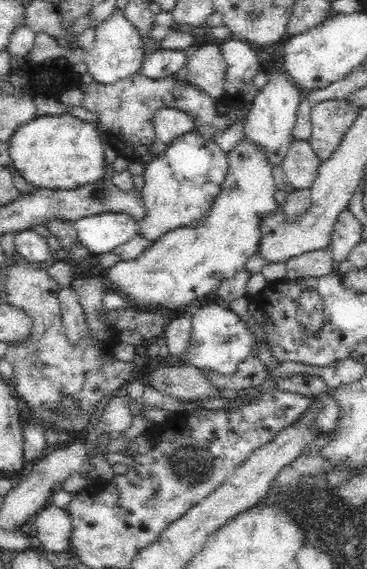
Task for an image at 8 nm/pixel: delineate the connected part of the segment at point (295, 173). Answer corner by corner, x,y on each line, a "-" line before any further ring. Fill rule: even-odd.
293,140
281,167
295,190
312,189
321,162
309,141

